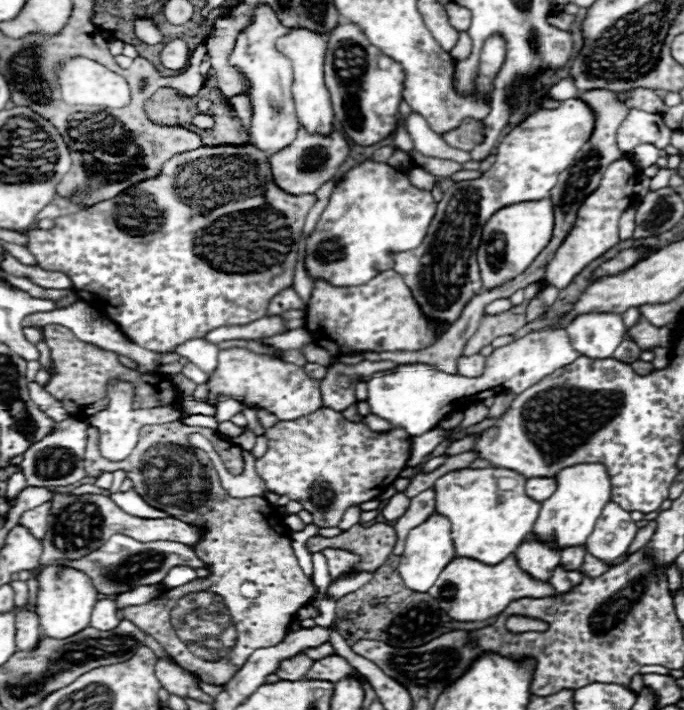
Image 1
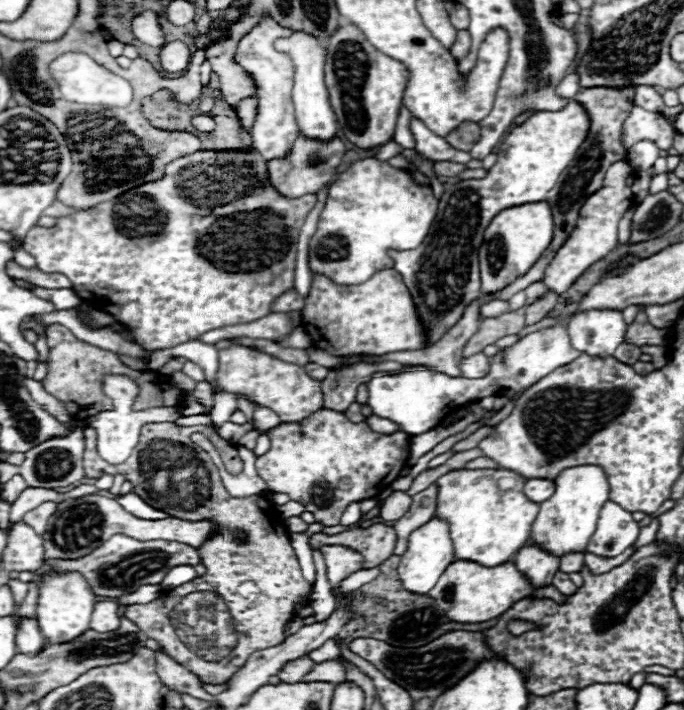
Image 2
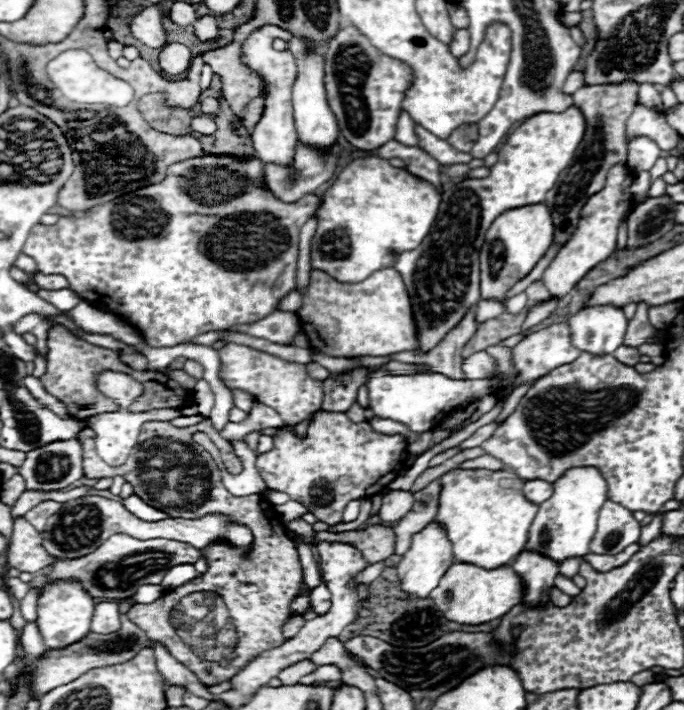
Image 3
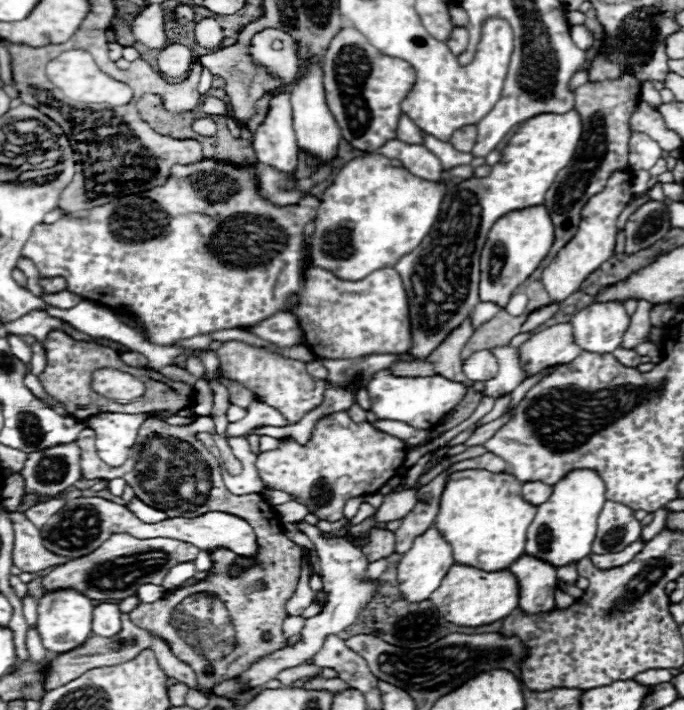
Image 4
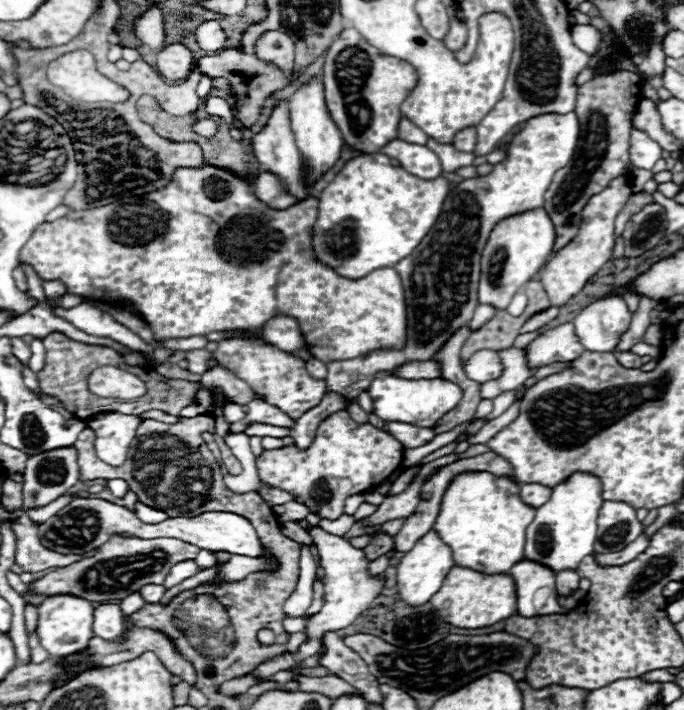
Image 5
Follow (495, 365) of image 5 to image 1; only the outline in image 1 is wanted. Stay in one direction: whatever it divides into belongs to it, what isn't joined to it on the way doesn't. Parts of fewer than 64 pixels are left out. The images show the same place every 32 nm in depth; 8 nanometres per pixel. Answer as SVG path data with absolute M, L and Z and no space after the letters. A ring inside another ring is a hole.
M476 354L476 356L462 356L458 360L458 372L462 376L468 376L468 378L476 378L484 372L486 368L486 356L482 354Z

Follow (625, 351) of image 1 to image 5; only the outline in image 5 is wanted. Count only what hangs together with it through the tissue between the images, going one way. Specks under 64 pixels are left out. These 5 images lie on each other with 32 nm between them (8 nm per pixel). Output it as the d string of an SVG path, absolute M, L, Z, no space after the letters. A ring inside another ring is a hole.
M616 352L616 358L624 368L640 368L642 366L640 356L636 356L632 352Z

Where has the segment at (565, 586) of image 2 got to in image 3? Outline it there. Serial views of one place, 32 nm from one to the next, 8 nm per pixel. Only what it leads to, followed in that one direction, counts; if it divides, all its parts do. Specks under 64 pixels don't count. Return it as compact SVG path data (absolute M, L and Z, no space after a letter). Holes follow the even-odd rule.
M556 576L554 586L556 586L558 590L562 590L564 594L568 594L568 596L576 596L576 594L580 594L580 588L578 588L574 582L570 582L568 578L564 578L564 576Z

